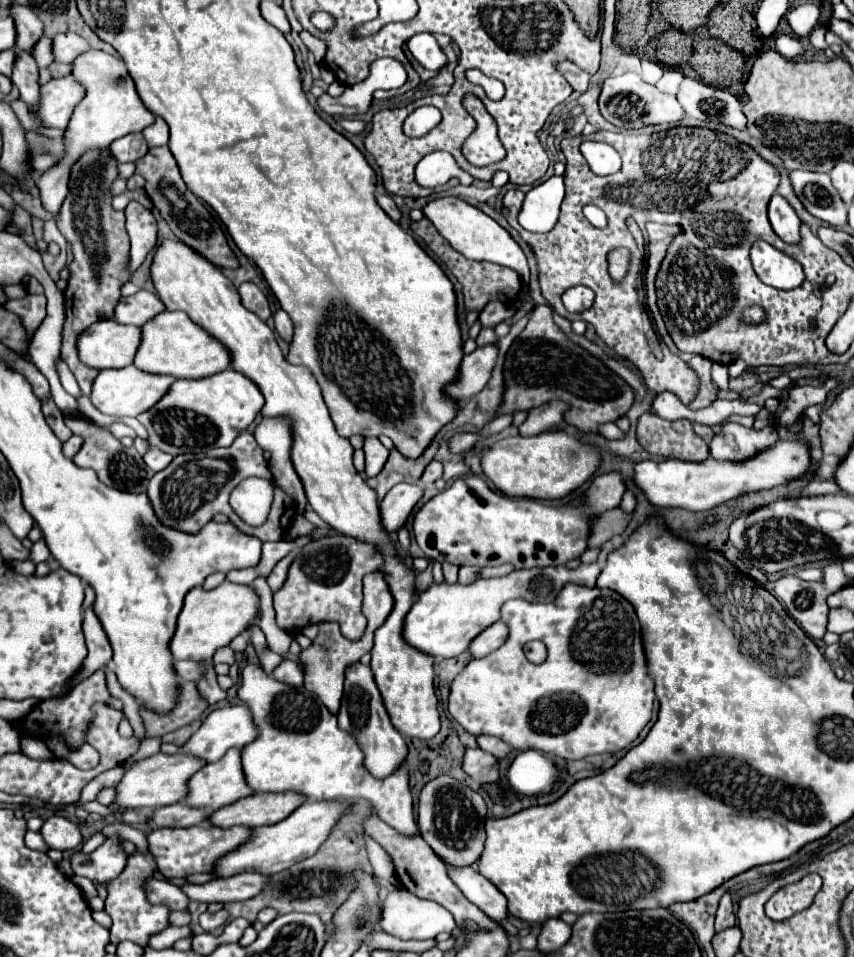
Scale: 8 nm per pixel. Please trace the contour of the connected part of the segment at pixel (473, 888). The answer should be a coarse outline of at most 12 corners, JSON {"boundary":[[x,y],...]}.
{"boundary":[[445,867],[485,915],[507,925],[507,899],[475,867]]}

